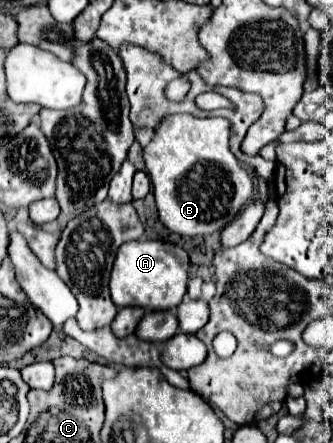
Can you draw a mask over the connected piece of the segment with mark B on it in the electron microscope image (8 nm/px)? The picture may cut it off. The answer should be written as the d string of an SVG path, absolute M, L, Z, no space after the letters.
M194 115L164 117L152 141L142 147L144 165L154 185L160 221L180 235L208 235L224 229L252 199L252 181L228 147L226 119L198 119Z

